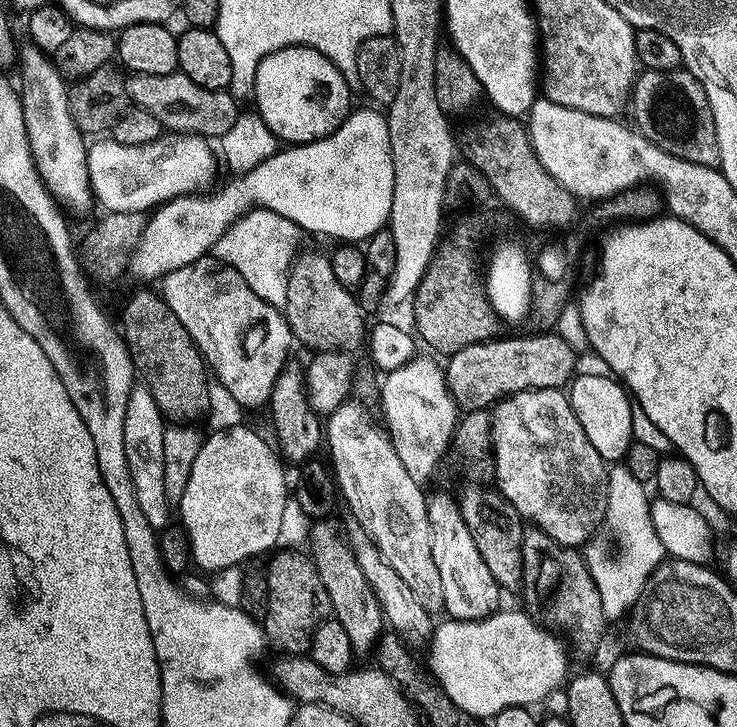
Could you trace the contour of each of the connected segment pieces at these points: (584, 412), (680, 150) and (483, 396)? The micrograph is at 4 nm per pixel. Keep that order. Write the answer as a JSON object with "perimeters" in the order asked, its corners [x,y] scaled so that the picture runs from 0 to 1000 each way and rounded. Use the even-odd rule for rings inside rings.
{"perimeters":[[[[783,516],[775,524],[771,543],[799,608],[822,635],[836,635],[851,626],[859,607],[859,557],[847,531],[837,521],[818,516]]],[[[932,96],[870,98],[860,111],[855,140],[860,146],[862,175],[883,198],[931,223],[947,223],[953,228],[976,227],[969,157],[963,157],[958,124],[953,124],[953,118]]],[[[756,459],[684,466],[672,465],[657,472],[635,475],[607,491],[602,523],[620,563],[631,568],[662,564],[700,539],[719,538],[725,534],[764,535],[783,516],[783,484]]]]}

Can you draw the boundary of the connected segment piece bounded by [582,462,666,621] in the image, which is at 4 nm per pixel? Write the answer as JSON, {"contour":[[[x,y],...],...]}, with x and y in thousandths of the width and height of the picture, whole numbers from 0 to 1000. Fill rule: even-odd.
{"contour":[[[836,635],[825,645],[825,667],[822,669],[822,699],[818,715],[818,725],[825,726],[825,743],[830,747],[830,754],[824,754],[813,740],[798,743],[790,763],[798,776],[801,790],[811,806],[811,817],[817,821],[817,839],[826,854],[836,853],[840,847],[851,849],[855,838],[863,829],[866,821],[874,813],[885,787],[900,774],[904,761],[898,746],[891,740],[891,735],[883,721],[881,710],[882,682],[878,682],[878,670],[866,663],[858,652],[851,637]]]}

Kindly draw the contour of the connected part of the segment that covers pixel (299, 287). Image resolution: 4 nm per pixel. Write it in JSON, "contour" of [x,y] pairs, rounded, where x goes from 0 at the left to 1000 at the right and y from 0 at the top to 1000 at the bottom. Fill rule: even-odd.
{"contour":[[[408,345],[396,360],[388,388],[388,418],[383,425],[391,453],[403,475],[414,473],[425,486],[457,483],[478,473],[494,457],[490,414],[459,388],[444,351]]]}

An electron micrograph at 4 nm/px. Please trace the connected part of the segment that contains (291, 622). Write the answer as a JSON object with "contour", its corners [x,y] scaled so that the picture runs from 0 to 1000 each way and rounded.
{"contour":[[[376,758],[361,780],[364,794],[364,838],[355,854],[358,872],[380,900],[406,902],[417,898],[423,889],[423,873],[431,861],[446,851],[450,842],[449,825],[444,820],[437,795],[429,787],[422,769],[411,759]]]}

